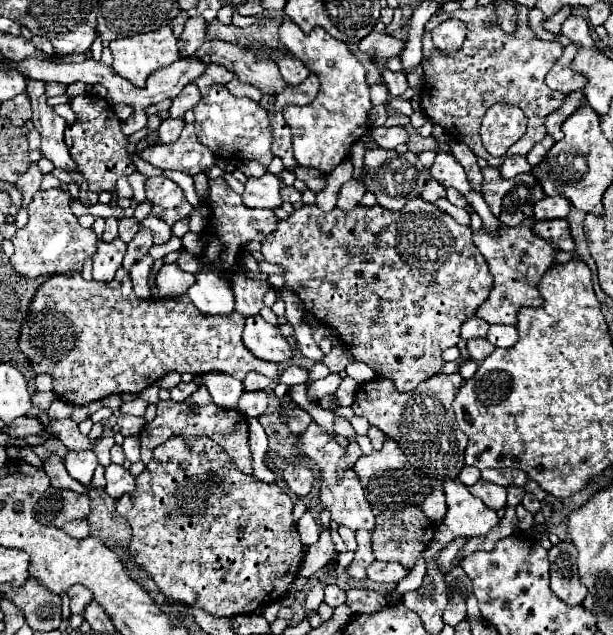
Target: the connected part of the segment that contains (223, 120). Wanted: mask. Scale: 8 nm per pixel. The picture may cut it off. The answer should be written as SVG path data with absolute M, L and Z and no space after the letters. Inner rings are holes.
M213 85L209 93L201 97L201 101L193 107L193 113L195 113L193 125L197 131L197 139L201 145L213 151L213 155L233 163L239 163L245 159L255 159L263 167L271 163L273 135L271 135L269 115L259 103L245 97L241 99L233 97L223 85Z

